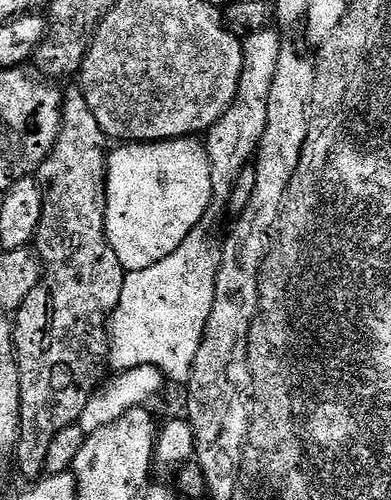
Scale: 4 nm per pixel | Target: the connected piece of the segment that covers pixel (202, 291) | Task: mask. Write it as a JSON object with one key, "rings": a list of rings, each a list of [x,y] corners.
{"rings":[[[212,238],[198,252],[190,252],[188,245],[181,246],[170,256],[158,260],[142,271],[125,273],[122,284],[122,296],[112,309],[108,319],[108,366],[113,371],[138,368],[139,365],[153,365],[164,374],[169,383],[184,382],[193,377],[194,356],[198,356],[198,348],[204,335],[200,330],[176,330],[176,326],[202,326],[206,328],[206,320],[210,320],[210,308],[214,308],[214,288],[218,268],[222,264],[224,244],[222,238]]]}

